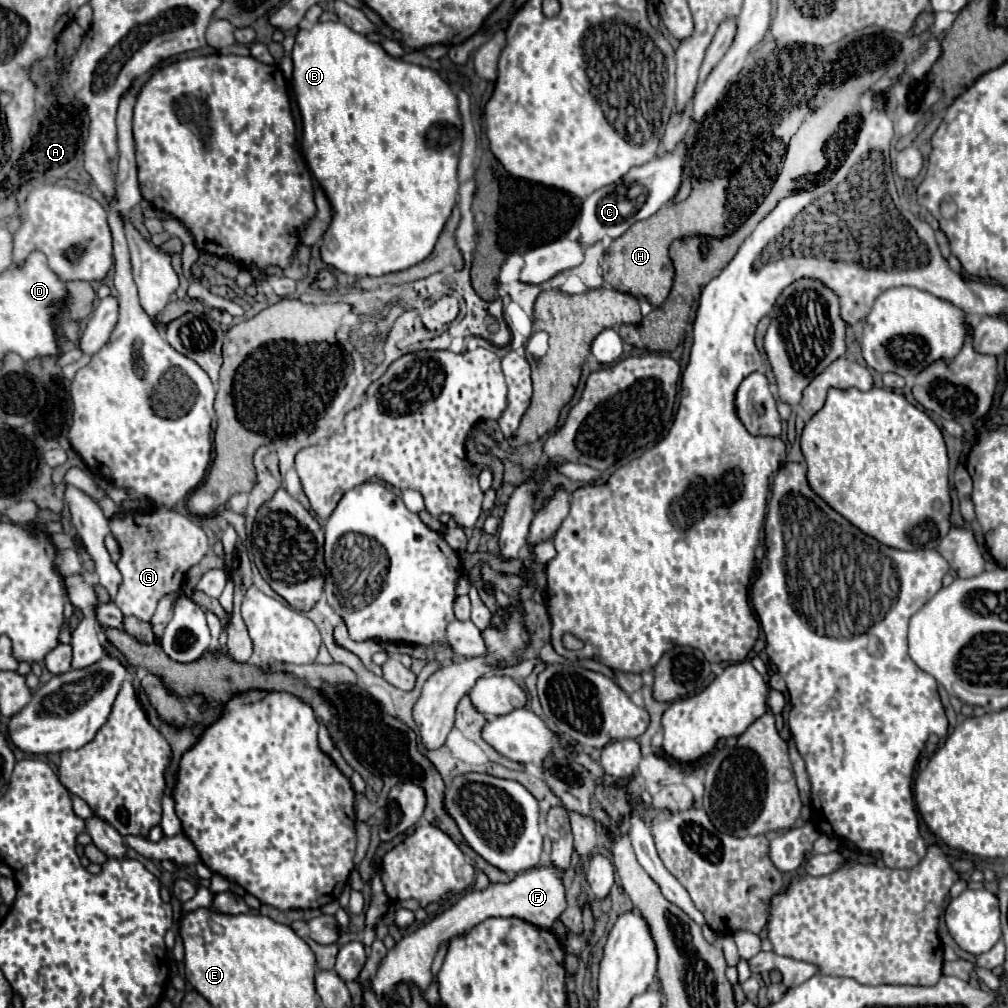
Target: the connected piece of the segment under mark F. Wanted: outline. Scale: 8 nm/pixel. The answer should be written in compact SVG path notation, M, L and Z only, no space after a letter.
M538 864L526 872L514 876L514 880L506 884L490 884L484 890L470 890L460 900L456 900L442 914L434 916L428 924L416 928L414 932L402 936L400 942L392 950L388 950L386 958L380 962L376 974L370 978L370 992L380 998L390 998L396 994L400 982L408 986L412 982L416 988L426 990L432 982L430 966L440 946L456 938L468 934L476 924L492 918L492 916L516 916L526 922L532 922L540 928L552 928L552 922L566 910L566 890L564 890L564 870L554 864Z

